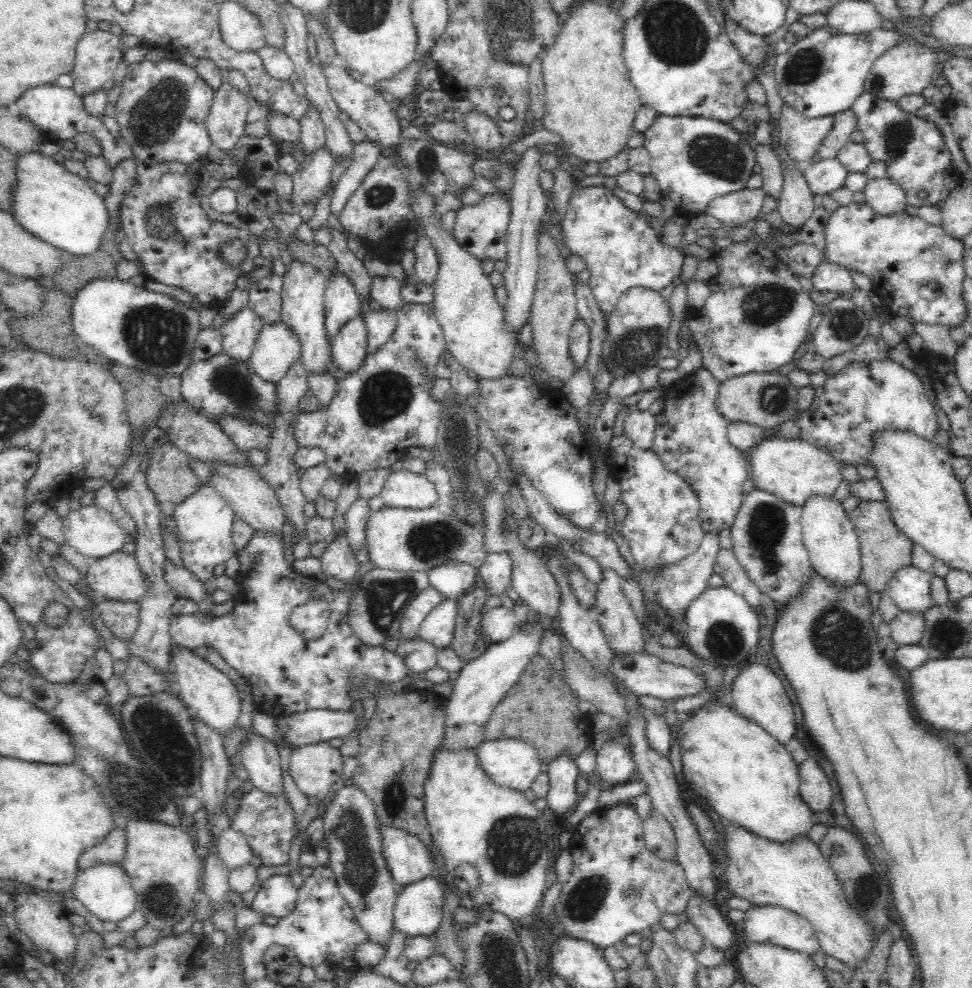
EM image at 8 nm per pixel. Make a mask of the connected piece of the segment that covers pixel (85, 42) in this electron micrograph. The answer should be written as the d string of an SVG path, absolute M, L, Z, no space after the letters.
M87 31L75 46L75 61L70 72L73 80L72 91L82 98L96 90L102 89L105 82L114 76L114 70L118 60L123 57L123 50L120 48L120 39L118 35L110 31Z

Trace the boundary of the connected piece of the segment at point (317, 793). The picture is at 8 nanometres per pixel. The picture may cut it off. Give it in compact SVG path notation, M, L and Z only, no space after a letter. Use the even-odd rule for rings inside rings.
M329 741L300 745L294 749L292 756L290 756L289 772L298 789L306 797L326 798L330 789L347 774L343 768L343 757L339 749L332 747Z

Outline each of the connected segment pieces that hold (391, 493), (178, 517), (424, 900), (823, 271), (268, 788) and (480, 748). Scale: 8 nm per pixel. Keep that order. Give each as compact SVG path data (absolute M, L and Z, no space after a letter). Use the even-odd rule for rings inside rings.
M403 468L392 471L379 495L384 507L395 509L423 509L437 502L433 482L425 474L414 474Z
M207 481L200 483L192 494L176 505L172 517L178 525L178 540L185 568L202 582L208 582L214 576L214 566L235 553L236 546L231 537L231 524L235 517L233 508Z
M437 876L404 885L396 896L393 926L409 937L434 935L442 922L446 885Z
M825 258L814 269L810 280L813 292L834 292L849 295L856 288L847 268Z
M255 732L244 740L249 740L249 743L243 748L242 766L250 774L250 785L270 797L285 795L283 770L276 742L270 742Z
M500 737L497 739L485 739L476 748L478 761L482 769L495 784L512 788L525 793L531 790L532 784L542 773L545 766L542 764L536 749L520 739L514 737Z

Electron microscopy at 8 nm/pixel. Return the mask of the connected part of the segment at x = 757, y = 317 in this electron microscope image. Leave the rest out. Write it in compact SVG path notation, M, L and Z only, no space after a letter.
M738 242L720 250L714 259L720 264L720 270L708 281L712 295L700 309L689 309L687 316L688 331L692 337L690 345L700 353L702 369L708 370L718 383L742 374L778 372L781 366L793 361L796 350L810 332L814 313L813 293L804 289L778 260L778 256L766 249L763 243Z

